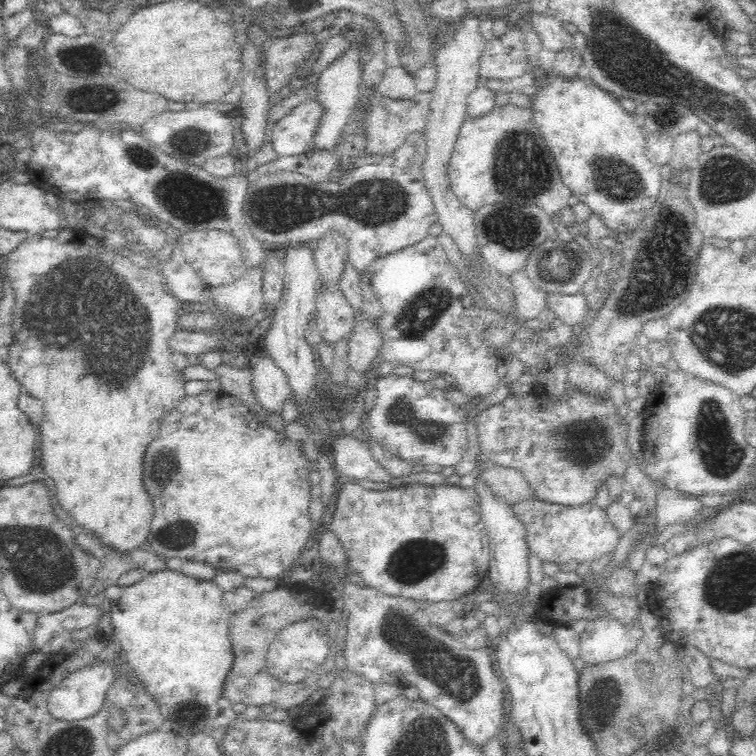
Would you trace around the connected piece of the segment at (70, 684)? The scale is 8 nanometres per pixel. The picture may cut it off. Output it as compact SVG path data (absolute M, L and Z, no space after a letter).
M94 664L76 670L69 678L62 678L47 696L51 715L58 720L82 720L94 716L103 707L105 693L114 678L114 673L115 668L107 664Z

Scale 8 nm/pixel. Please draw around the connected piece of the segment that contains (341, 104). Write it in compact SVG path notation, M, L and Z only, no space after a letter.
M355 40L352 47L344 55L330 64L325 71L315 75L314 81L316 84L314 95L318 100L321 100L322 105L328 111L326 111L322 126L316 132L316 138L312 146L318 145L322 149L333 151L340 137L340 132L344 129L345 123L348 121L350 113L352 113L355 106L354 100L356 100L358 86L360 85L360 63L358 63L358 50L356 49Z

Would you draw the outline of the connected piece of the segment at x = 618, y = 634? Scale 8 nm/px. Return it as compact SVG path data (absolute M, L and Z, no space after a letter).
M608 616L589 622L580 636L580 656L588 664L600 664L630 654L642 632L640 626L624 626Z

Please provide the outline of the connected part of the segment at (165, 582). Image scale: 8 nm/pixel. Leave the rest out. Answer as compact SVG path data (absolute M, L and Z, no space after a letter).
M166 569L144 574L144 577L132 586L108 586L103 594L112 607L113 636L124 651L121 659L134 671L134 676L144 686L150 698L158 702L160 708L164 706L168 712L182 712L186 706L190 708L190 704L200 706L192 708L194 722L188 730L192 730L192 734L204 733L206 728L210 728L210 732L213 731L216 718L220 718L224 706L227 705L224 682L234 664L232 640L228 634L228 622L232 612L222 604L225 591L215 586L211 580L189 577L178 570Z

